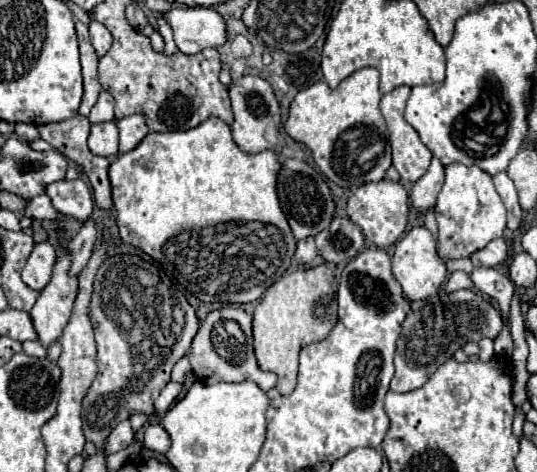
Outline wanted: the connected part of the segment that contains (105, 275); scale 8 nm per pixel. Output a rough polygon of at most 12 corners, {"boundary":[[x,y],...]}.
{"boundary":[[130,254],[102,262],[86,440],[154,412],[200,322]]}

